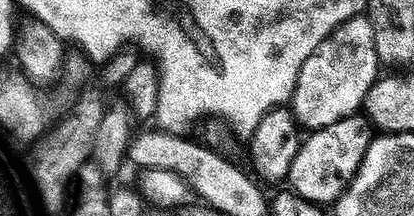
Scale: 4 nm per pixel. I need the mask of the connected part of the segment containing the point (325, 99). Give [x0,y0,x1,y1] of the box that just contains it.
[290,17,382,133]

